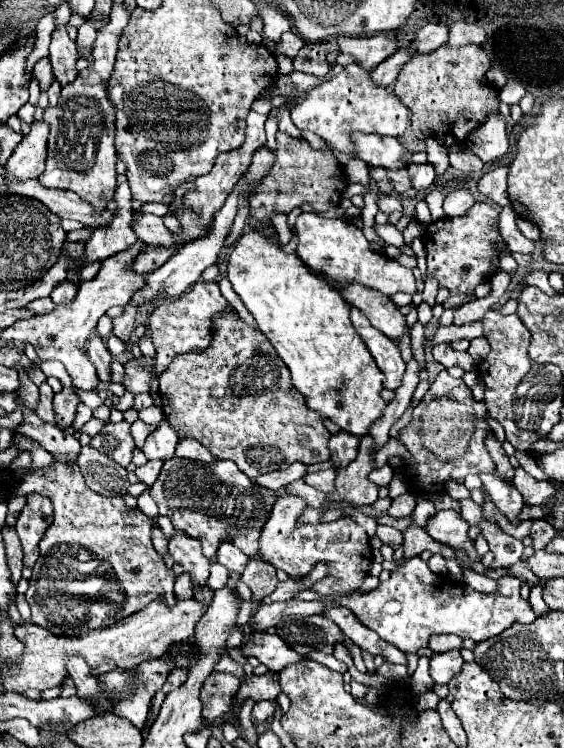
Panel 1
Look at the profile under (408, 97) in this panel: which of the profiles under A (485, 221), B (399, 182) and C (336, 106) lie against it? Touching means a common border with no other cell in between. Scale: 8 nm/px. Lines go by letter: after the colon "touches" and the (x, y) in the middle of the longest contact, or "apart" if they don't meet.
A: apart
B: apart
C: touches (402, 103)

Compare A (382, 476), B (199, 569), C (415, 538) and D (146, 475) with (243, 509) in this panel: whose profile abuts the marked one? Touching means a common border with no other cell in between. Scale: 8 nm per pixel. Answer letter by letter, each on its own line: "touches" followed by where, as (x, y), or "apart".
A: apart
B: touches (198, 540)
C: apart
D: touches (158, 475)

